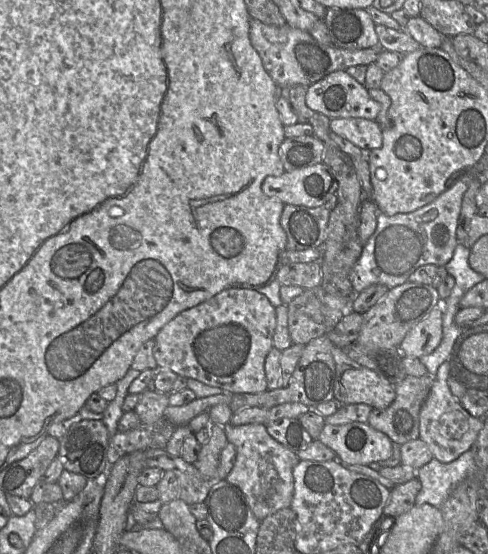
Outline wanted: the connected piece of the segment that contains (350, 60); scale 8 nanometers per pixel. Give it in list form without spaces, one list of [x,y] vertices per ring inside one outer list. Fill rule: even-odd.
[[[250,18],[250,41],[259,54],[264,69],[279,88],[294,85],[309,87],[334,71],[346,71],[356,65],[374,63],[385,49],[376,45],[367,49],[343,49],[316,41],[308,31],[294,28],[287,23],[281,27],[266,25]]]

